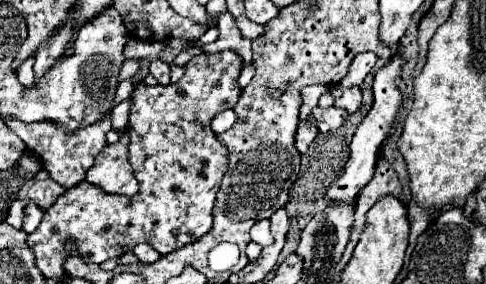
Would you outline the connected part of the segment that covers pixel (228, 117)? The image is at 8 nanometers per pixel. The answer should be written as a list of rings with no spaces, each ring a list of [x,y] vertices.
[[[226,109],[226,111],[220,111],[220,113],[212,119],[212,125],[210,125],[210,127],[212,127],[214,133],[222,133],[222,131],[230,129],[234,123],[236,123],[234,111],[232,111],[232,109]]]

